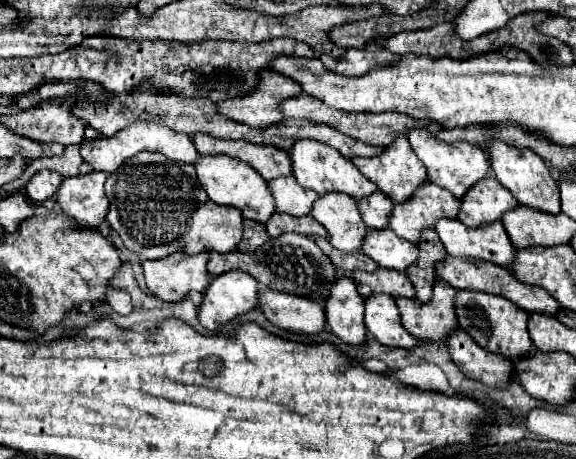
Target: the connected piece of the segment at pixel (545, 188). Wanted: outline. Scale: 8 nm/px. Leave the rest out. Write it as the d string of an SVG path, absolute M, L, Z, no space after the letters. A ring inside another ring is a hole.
M496 138L486 142L486 154L490 160L490 166L498 178L498 182L502 186L506 186L512 196L520 202L526 204L530 208L542 210L542 212L550 212L550 214L558 214L560 212L560 194L558 194L558 182L550 176L550 170L546 166L546 162L532 150L524 150L524 148L516 148L516 146L508 146Z

